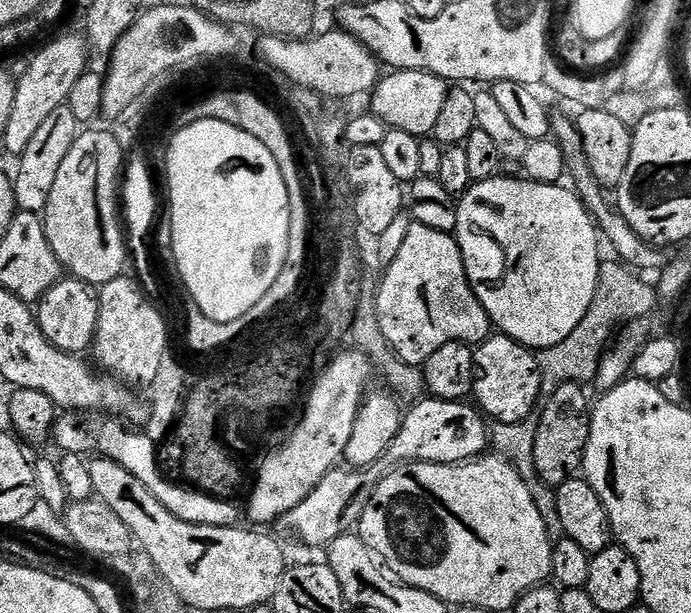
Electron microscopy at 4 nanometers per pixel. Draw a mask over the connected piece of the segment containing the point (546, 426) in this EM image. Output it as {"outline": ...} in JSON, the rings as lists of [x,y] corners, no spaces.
{"outline":[[[563,384],[550,393],[539,409],[538,430],[534,438],[534,466],[536,476],[549,486],[573,479],[584,463],[584,451],[592,425],[592,408],[584,392],[587,391],[579,384]]]}

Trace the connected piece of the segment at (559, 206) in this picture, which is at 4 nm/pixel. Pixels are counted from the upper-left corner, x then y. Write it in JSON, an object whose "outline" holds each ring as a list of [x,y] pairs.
{"outline":[[[501,174],[489,180],[475,181],[459,197],[454,235],[465,262],[472,260],[472,231],[485,232],[504,251],[504,273],[501,276],[499,258],[484,256],[480,264],[466,263],[468,281],[478,302],[503,335],[517,340],[525,348],[543,350],[570,338],[578,322],[586,318],[586,310],[590,310],[590,302],[594,302],[600,277],[602,237],[596,221],[584,209],[575,191],[564,189],[560,184],[540,185],[527,178],[519,179],[511,180],[507,174]]]}

